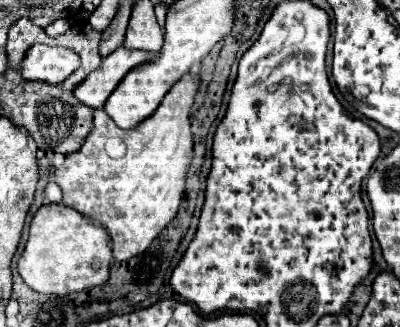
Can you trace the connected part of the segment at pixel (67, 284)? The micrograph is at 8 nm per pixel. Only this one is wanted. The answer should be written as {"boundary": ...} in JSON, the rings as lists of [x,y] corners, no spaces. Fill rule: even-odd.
{"boundary":[[[62,204],[40,206],[30,222],[30,236],[18,260],[18,272],[24,282],[40,292],[66,296],[86,288],[100,286],[110,276],[112,244],[104,226],[94,224],[74,208]]]}

